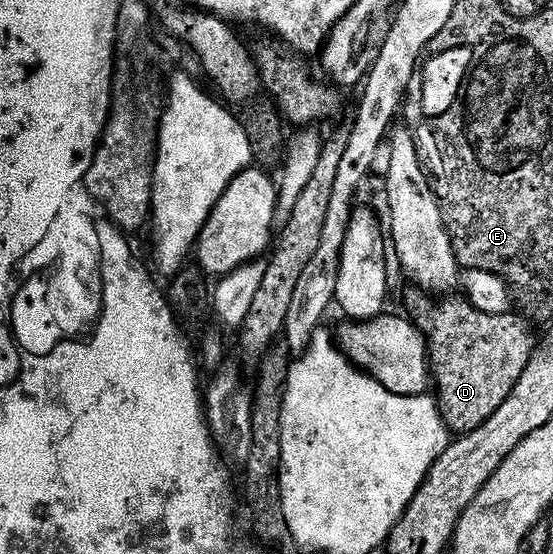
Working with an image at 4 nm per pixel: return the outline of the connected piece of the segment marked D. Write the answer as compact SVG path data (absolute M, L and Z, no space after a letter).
M422 289L413 290L407 298L408 304L411 305L409 314L415 325L429 339L433 382L437 390L439 386L437 401L442 411L442 418L447 428L456 435L471 434L475 429L481 428L513 392L514 386L521 380L530 358L534 355L537 336L535 340L535 334L531 331L530 324L526 322L528 319L522 313L519 313L520 315L517 312L486 315L485 312L475 310L467 300L443 302L438 306L433 300L435 298L428 296Z

